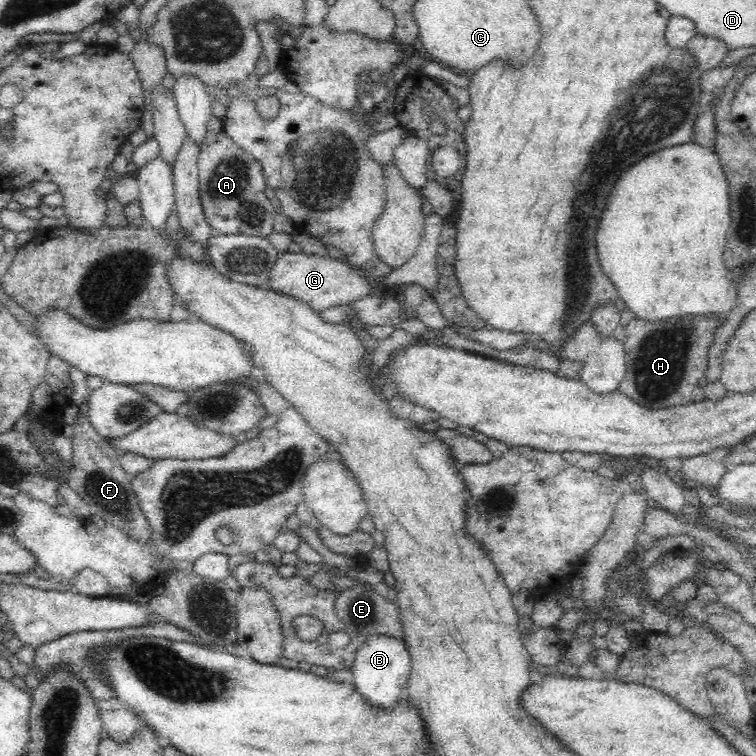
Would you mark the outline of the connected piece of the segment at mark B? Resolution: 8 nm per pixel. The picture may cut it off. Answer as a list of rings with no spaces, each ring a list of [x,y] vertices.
[[[383,634],[366,636],[355,656],[352,667],[355,690],[366,702],[378,708],[394,708],[400,700],[402,688],[406,686],[411,672],[411,656],[403,638],[392,638]]]

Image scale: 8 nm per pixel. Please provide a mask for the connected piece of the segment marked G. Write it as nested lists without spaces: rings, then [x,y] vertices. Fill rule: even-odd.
[[[302,251],[280,253],[269,276],[269,288],[278,294],[299,298],[318,313],[332,306],[353,303],[371,293],[371,286],[354,264],[344,263],[328,255],[308,255]]]

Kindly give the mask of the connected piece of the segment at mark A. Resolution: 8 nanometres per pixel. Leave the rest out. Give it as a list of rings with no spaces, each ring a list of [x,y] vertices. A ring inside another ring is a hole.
[[[222,130],[219,133],[208,133],[204,142],[199,145],[197,158],[199,170],[200,202],[202,203],[203,215],[211,226],[213,234],[247,234],[248,236],[261,236],[267,238],[274,232],[273,224],[278,209],[270,203],[266,197],[267,189],[265,176],[262,172],[262,165],[243,148],[240,148],[231,138],[226,136]]]

